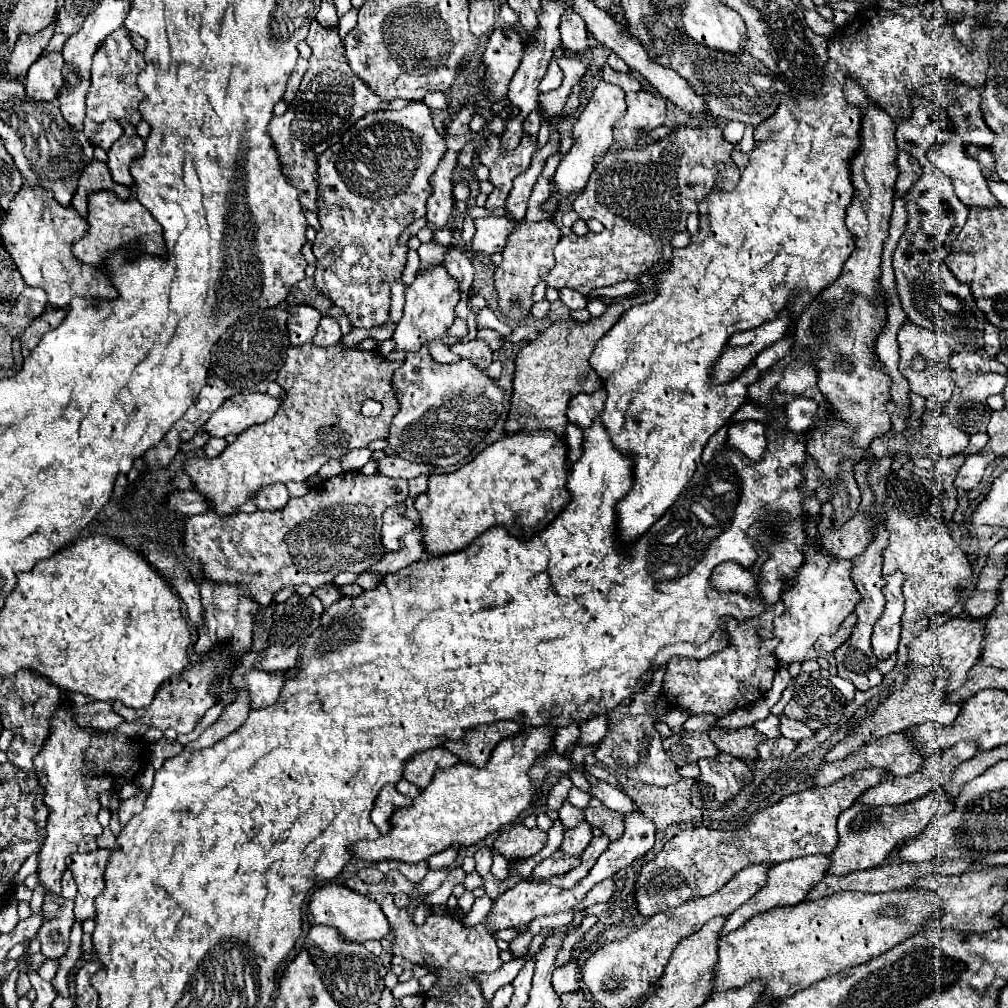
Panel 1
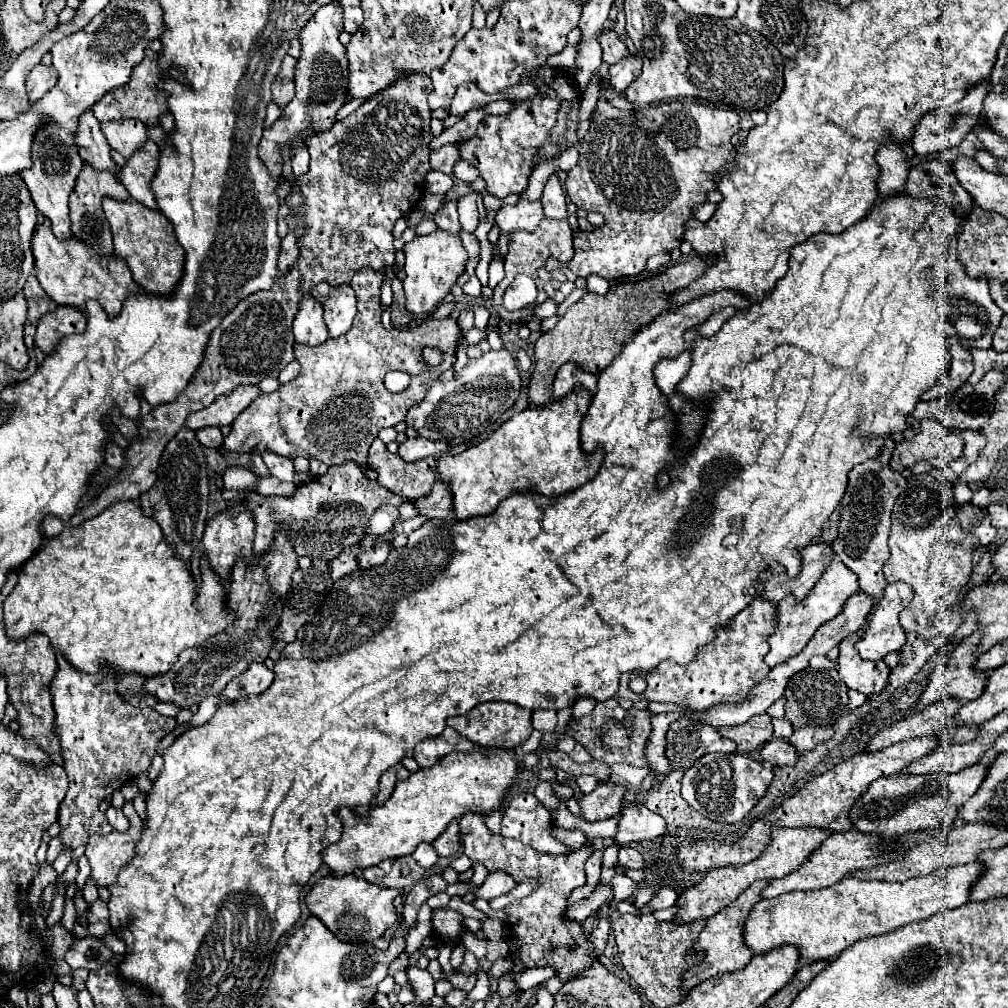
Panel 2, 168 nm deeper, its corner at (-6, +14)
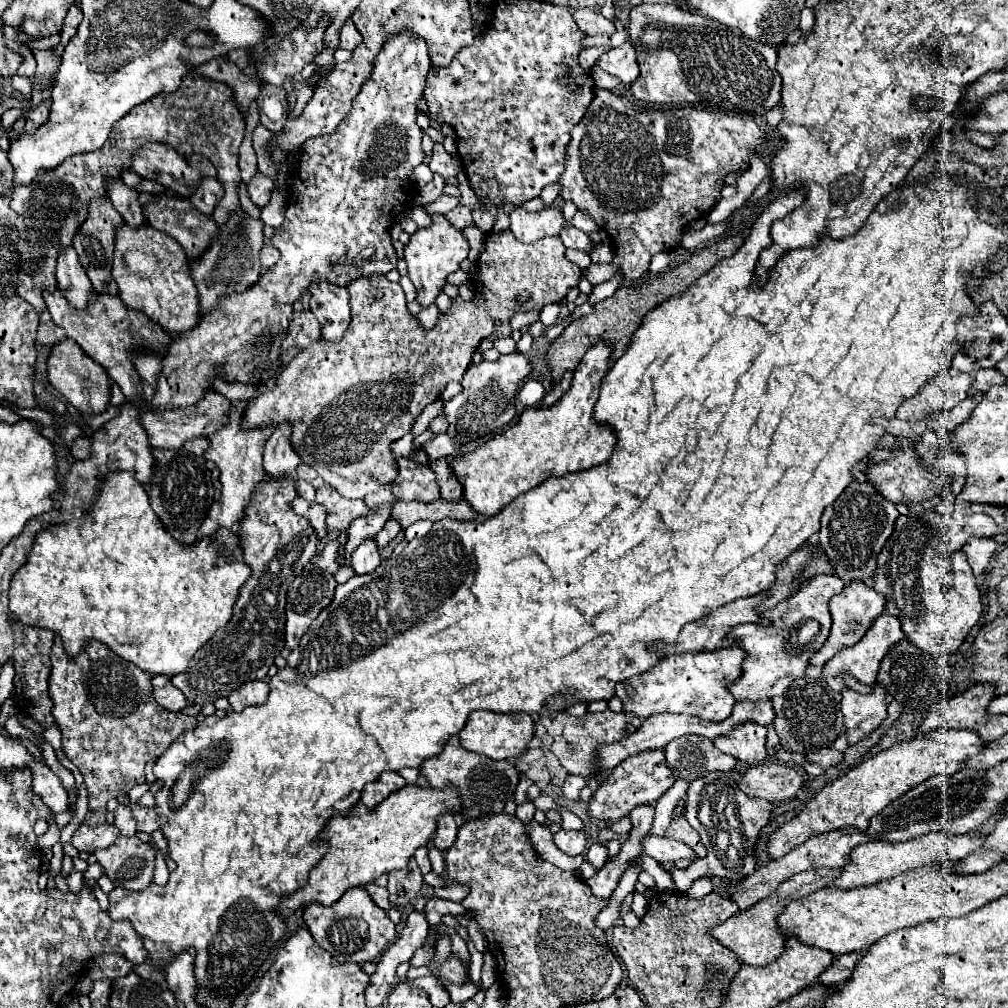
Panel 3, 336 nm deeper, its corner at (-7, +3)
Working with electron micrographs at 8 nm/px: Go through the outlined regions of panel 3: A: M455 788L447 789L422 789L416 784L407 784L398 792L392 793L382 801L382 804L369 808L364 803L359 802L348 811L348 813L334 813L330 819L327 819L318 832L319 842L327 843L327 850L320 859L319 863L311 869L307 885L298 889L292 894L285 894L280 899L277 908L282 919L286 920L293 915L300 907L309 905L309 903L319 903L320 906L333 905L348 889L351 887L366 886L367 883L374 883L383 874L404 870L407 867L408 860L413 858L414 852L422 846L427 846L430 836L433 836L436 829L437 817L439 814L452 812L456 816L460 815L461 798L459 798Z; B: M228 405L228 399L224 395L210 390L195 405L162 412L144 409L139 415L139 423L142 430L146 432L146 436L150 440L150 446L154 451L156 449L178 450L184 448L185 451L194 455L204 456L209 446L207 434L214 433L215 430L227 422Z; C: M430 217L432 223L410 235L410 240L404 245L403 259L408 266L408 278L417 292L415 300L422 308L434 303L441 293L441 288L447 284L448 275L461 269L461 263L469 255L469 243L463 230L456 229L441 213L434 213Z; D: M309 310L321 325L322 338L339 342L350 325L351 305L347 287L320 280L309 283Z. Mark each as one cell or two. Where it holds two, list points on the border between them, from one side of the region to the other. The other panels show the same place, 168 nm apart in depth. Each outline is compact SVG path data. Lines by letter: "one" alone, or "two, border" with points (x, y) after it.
A: one
B: two, border (206, 437), (194, 436), (189, 438), (182, 445), (183, 447)
C: one
D: one

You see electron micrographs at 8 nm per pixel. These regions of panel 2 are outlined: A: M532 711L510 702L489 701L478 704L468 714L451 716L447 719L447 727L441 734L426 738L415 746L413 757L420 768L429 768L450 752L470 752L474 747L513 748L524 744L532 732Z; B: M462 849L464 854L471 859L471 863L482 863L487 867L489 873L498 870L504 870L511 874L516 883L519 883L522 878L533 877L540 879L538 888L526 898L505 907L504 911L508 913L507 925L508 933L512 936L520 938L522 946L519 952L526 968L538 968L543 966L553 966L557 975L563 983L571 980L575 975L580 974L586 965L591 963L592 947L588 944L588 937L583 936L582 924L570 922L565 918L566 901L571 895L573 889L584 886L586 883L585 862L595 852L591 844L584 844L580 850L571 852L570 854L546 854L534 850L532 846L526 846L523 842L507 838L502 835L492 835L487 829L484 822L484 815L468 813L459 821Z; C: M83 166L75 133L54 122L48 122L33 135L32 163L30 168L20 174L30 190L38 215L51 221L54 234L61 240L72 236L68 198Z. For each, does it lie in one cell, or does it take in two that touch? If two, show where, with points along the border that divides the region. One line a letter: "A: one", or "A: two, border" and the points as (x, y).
A: two, border (447, 726), (456, 729), (477, 745)
B: one
C: one

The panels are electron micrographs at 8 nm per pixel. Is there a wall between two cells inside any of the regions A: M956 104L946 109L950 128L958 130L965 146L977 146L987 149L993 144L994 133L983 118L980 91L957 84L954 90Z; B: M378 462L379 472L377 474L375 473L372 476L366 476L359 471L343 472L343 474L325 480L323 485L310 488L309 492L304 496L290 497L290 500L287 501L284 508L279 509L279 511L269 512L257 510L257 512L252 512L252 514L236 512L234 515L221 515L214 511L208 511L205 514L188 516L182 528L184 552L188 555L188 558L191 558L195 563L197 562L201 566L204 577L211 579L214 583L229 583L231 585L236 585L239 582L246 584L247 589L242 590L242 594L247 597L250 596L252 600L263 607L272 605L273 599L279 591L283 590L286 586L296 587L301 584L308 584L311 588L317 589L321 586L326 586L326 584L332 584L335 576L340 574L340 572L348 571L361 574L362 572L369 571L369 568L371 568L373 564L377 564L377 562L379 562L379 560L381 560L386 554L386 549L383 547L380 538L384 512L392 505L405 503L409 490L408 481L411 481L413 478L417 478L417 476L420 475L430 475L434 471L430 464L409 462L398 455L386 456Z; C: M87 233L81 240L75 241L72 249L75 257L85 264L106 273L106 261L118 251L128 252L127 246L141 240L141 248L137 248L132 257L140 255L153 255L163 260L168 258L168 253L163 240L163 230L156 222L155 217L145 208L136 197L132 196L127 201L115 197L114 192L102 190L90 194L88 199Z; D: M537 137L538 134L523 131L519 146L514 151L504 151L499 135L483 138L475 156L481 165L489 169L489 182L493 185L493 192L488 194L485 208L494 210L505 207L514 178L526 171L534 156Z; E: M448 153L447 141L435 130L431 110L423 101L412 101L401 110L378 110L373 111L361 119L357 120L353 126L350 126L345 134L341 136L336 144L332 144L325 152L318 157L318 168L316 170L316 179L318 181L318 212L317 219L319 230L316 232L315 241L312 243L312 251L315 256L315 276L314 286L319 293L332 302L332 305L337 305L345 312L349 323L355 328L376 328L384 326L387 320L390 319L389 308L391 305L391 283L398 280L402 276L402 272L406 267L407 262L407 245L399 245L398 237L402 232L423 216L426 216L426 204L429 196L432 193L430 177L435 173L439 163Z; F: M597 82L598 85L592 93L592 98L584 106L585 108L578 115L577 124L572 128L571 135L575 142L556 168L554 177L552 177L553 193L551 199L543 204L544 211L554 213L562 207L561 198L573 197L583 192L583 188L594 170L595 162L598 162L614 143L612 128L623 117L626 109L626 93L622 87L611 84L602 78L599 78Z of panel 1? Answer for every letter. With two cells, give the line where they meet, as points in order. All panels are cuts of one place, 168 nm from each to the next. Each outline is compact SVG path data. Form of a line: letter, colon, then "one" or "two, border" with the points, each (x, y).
A: one
B: two, border (377, 473), (393, 477), (408, 480)
C: one
D: one
E: one
F: one

